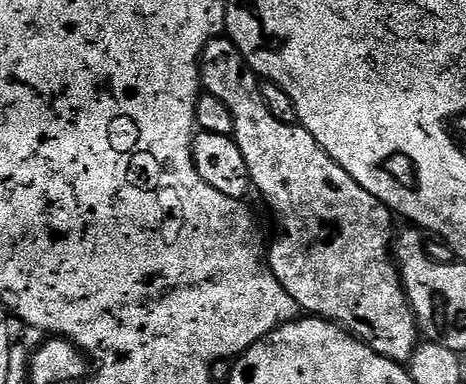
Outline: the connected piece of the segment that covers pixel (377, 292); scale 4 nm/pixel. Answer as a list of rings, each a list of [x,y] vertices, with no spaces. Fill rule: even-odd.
[[[215,38],[204,46],[200,61],[201,87],[228,106],[228,114],[232,114],[234,123],[234,141],[240,146],[240,154],[244,154],[244,162],[248,162],[253,191],[266,199],[278,223],[278,233],[270,244],[270,260],[268,256],[270,273],[303,313],[345,328],[376,354],[405,365],[420,343],[420,333],[414,311],[406,300],[402,278],[392,259],[390,209],[368,194],[368,190],[364,190],[344,166],[336,163],[301,124],[276,122],[260,98],[259,83],[259,77],[247,66],[246,59],[229,38]]]

